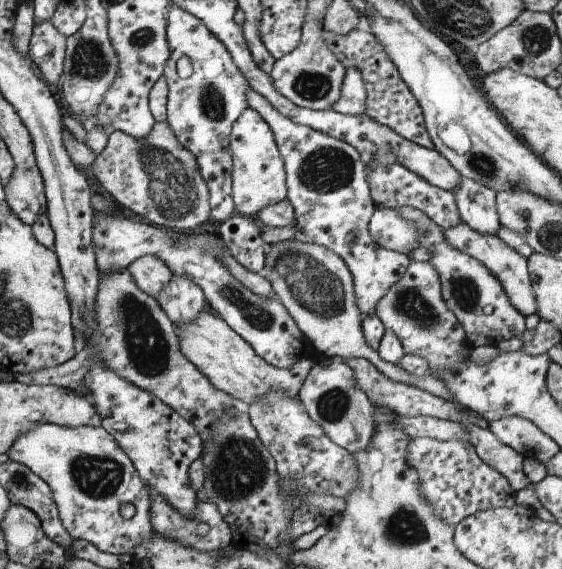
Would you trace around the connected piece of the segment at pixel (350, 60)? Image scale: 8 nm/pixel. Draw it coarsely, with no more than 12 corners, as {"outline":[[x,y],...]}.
{"outline":[[324,32],[357,68],[364,113],[407,141],[435,148],[422,107],[371,32]]}

